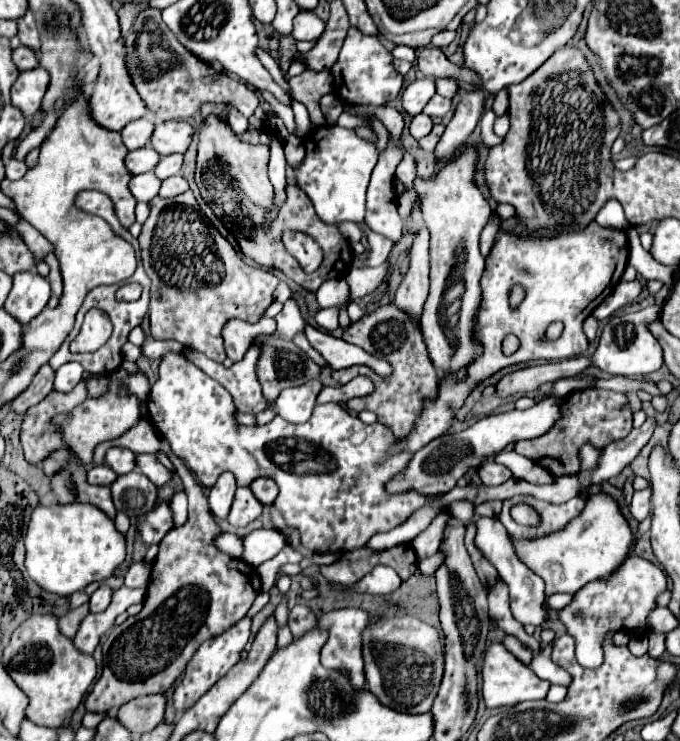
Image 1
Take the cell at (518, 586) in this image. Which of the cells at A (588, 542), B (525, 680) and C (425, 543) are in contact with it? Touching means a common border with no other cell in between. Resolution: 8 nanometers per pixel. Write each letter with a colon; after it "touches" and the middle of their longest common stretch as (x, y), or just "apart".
A: touches (528, 566)
B: apart
C: apart

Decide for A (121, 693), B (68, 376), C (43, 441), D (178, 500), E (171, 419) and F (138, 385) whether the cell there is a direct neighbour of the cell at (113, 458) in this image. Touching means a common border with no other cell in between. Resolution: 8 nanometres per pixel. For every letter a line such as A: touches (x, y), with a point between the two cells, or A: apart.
A: touches (129, 449)
B: apart
C: apart
D: apart
E: apart
F: apart

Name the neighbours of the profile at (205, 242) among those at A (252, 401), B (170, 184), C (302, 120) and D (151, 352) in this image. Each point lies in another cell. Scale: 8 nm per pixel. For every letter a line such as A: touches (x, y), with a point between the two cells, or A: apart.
A: touches (204, 354)
B: touches (170, 197)
C: apart
D: touches (169, 339)

